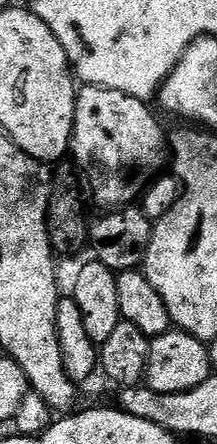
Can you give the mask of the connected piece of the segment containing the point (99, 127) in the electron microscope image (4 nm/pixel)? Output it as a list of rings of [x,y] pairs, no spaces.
[[[85,85],[84,87],[78,88],[78,90],[77,90],[77,102],[75,103],[75,123],[73,124],[73,143],[71,146],[71,157],[74,157],[74,159],[77,160],[78,166],[76,165],[76,168],[79,170],[79,173],[80,173],[79,168],[81,168],[82,174],[80,173],[80,176],[83,178],[84,188],[87,190],[87,193],[88,193],[87,188],[89,188],[89,193],[91,196],[93,196],[94,203],[97,204],[99,207],[98,210],[112,211],[115,209],[123,209],[123,208],[132,206],[134,204],[134,202],[136,202],[138,200],[138,198],[140,198],[142,196],[142,194],[144,194],[144,192],[145,192],[147,186],[150,184],[150,182],[152,182],[154,180],[154,178],[156,178],[158,176],[158,174],[160,174],[162,172],[162,170],[164,170],[161,168],[163,168],[164,165],[166,168],[166,165],[167,165],[167,133],[164,133],[164,131],[161,130],[160,123],[157,122],[155,118],[153,118],[153,113],[151,110],[149,110],[149,108],[150,108],[150,106],[148,104],[146,104],[146,102],[140,101],[139,99],[135,99],[131,95],[123,95],[123,91],[111,91],[110,89],[101,89],[98,85]]]

